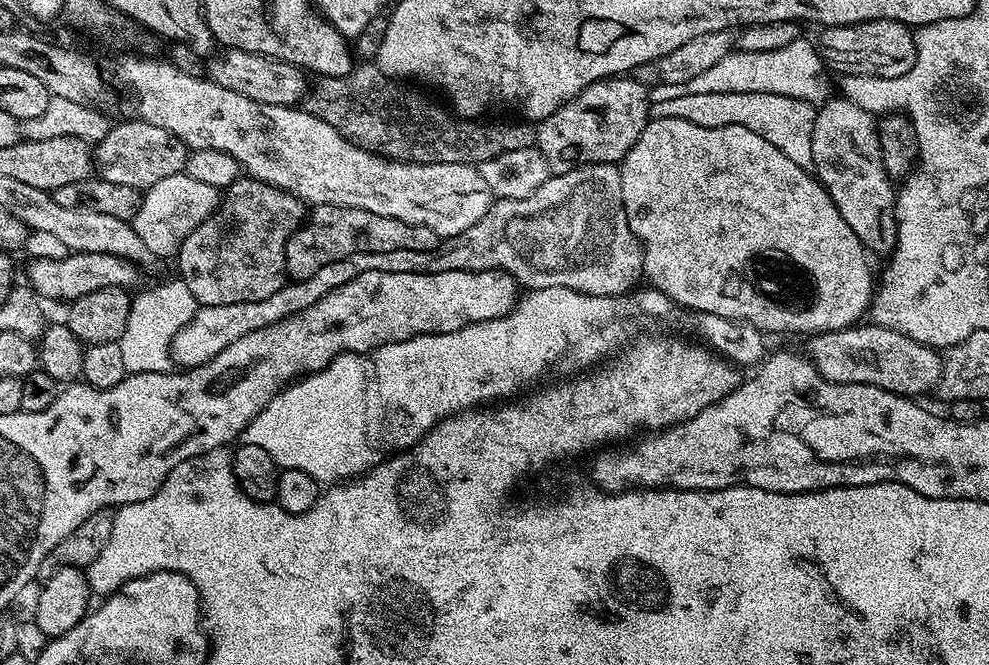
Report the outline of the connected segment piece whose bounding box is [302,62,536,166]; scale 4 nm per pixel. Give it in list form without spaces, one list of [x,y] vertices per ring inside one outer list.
[[[369,62],[361,66],[353,67],[350,74],[345,76],[321,76],[309,87],[303,101],[302,107],[305,112],[314,114],[314,118],[322,118],[322,122],[330,122],[330,126],[334,126],[334,130],[338,130],[338,134],[342,134],[349,142],[355,144],[357,148],[365,148],[367,152],[373,152],[386,160],[401,160],[407,164],[437,164],[438,162],[454,162],[455,164],[471,164],[479,166],[482,162],[486,162],[490,158],[498,158],[498,154],[509,152],[510,150],[522,150],[530,148],[536,142],[536,128],[531,123],[519,122],[520,124],[480,124],[479,119],[466,120],[453,114],[447,107],[439,108],[432,100],[427,100],[420,92],[415,92],[415,87],[409,86],[407,83],[401,82],[391,76],[387,76],[380,67],[375,63]]]

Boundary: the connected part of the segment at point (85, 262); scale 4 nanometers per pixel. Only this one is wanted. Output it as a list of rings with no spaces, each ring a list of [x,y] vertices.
[[[74,252],[58,259],[35,257],[28,268],[27,281],[29,287],[35,290],[37,296],[45,301],[62,300],[69,304],[84,294],[104,288],[133,289],[138,280],[139,267],[131,260],[122,259],[112,254],[95,254],[89,252]]]

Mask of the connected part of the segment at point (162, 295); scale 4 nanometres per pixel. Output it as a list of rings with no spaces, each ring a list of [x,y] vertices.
[[[179,278],[168,280],[165,284],[156,284],[148,288],[139,297],[133,299],[130,318],[126,330],[119,338],[122,350],[122,363],[129,374],[134,372],[170,372],[173,371],[172,343],[174,334],[194,318],[198,305],[194,294]]]

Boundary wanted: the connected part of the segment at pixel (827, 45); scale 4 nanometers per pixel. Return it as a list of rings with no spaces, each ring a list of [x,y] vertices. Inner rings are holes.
[[[867,20],[861,24],[824,28],[821,33],[818,51],[825,65],[841,68],[852,76],[898,78],[916,61],[916,37],[913,29],[902,22]]]

